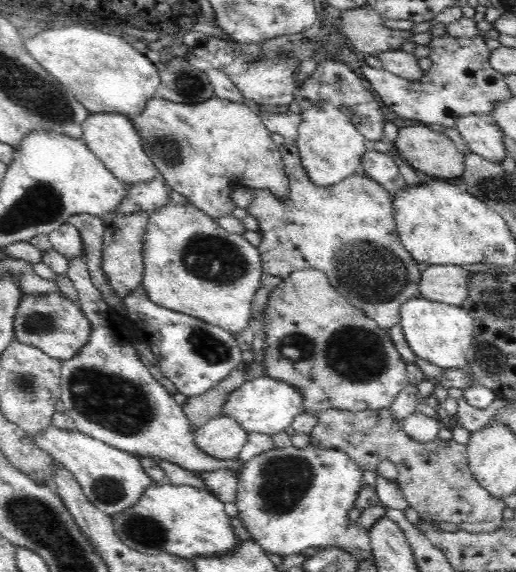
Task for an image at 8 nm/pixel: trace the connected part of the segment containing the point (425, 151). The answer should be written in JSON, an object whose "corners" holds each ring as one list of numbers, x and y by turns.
{"corners":[[424,125,400,128,400,135,396,137,396,147,400,155,414,167,416,171,424,171,426,175,436,175,437,178,462,178,466,156,458,149,453,139]]}

